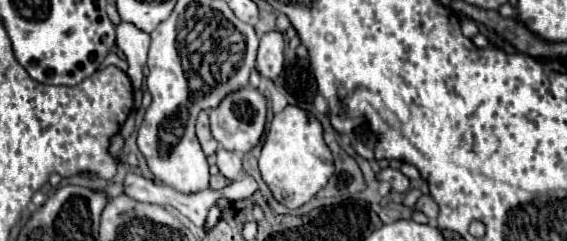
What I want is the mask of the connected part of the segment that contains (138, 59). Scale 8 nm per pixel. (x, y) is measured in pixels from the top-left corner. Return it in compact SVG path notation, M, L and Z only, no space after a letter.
M122 22L116 28L116 46L122 48L126 60L128 60L128 76L132 80L132 86L138 90L142 86L142 68L146 64L146 54L150 48L150 36L136 30L132 24Z

